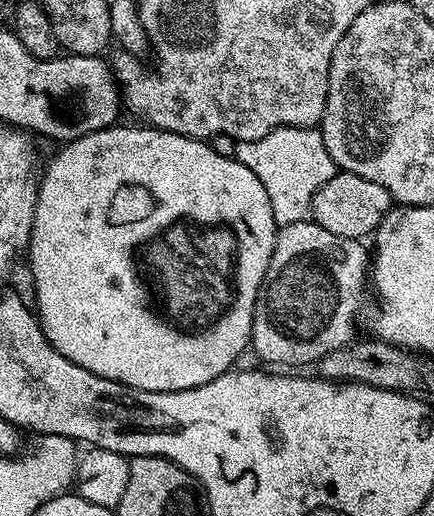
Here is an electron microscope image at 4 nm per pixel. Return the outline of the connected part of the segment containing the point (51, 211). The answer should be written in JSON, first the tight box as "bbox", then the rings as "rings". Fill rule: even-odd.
{"bbox":[26,126,278,392],"rings":[[[147,126],[120,127],[103,128],[67,141],[61,147],[64,149],[49,162],[48,169],[45,172],[43,169],[39,177],[34,226],[26,249],[26,259],[32,265],[37,290],[34,311],[50,346],[54,346],[62,358],[70,358],[70,362],[82,366],[82,370],[90,370],[90,374],[110,378],[140,392],[190,390],[229,371],[235,365],[232,363],[244,351],[249,351],[256,295],[260,292],[260,283],[264,281],[270,254],[274,250],[278,225],[274,222],[274,210],[270,210],[266,189],[262,187],[262,182],[258,182],[258,174],[242,166],[242,162],[231,155],[223,156],[211,148],[211,143],[182,134]]]}

